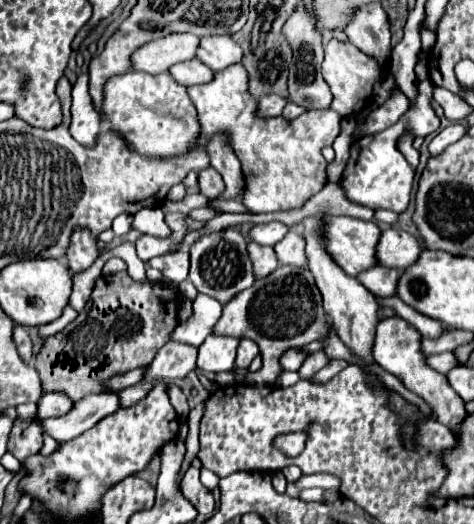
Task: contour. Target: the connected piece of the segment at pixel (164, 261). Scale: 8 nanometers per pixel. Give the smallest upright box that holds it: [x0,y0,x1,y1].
[146,251,190,281]

